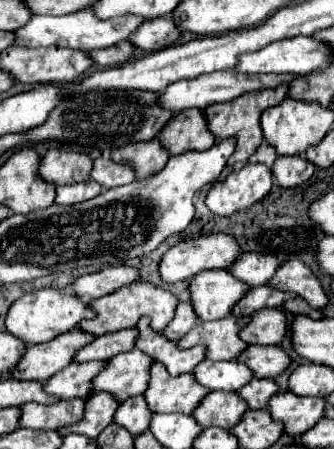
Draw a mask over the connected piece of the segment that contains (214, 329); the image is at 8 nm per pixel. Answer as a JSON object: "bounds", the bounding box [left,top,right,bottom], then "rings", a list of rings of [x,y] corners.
{"bounds":[178,316,250,360],"rings":[[[228,316],[222,320],[200,322],[198,328],[190,330],[178,346],[192,348],[204,344],[208,348],[206,358],[210,360],[236,360],[240,352],[248,348],[248,344],[240,338],[240,330],[250,324],[248,316]]]}

